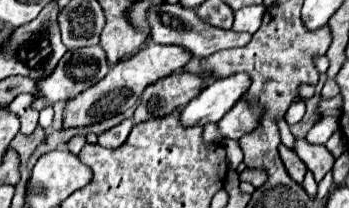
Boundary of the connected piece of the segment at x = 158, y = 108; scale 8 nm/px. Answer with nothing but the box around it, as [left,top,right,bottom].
[134,72,204,122]

